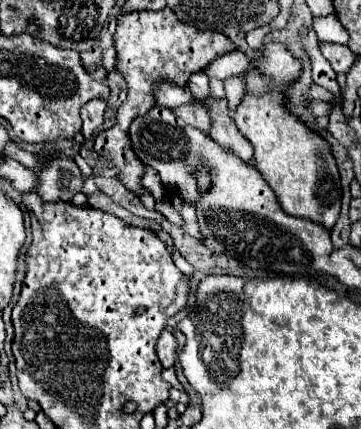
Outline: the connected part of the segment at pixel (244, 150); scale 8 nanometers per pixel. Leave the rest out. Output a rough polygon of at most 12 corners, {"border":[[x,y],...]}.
{"border":[[227,99],[203,101],[211,111],[211,137],[241,161],[251,163],[253,147],[227,111]]}

